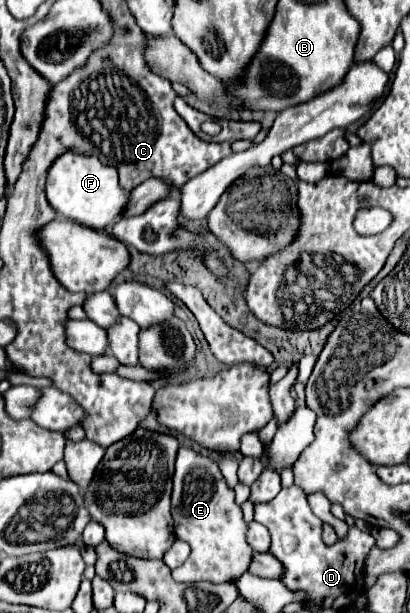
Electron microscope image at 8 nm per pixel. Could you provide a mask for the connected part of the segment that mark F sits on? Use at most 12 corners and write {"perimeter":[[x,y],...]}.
{"perimeter":[[66,152],[46,194],[58,214],[98,230],[130,190],[98,156]]}

